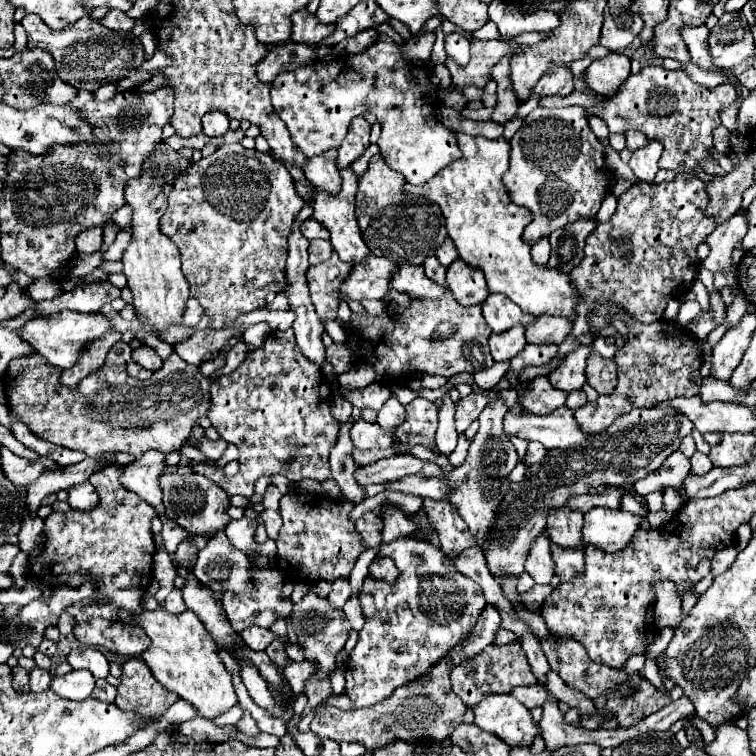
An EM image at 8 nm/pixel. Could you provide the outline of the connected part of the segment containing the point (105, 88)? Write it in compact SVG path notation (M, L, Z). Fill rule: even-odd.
M115 83L104 84L96 92L93 93L94 99L99 101L106 101L112 98L117 93Z

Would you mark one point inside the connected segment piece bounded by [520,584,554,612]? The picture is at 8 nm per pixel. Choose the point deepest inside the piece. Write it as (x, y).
(533, 598)

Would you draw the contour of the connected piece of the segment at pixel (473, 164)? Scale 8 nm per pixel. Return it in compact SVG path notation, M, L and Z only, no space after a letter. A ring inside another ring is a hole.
M456 132L456 140L458 140L458 148L462 150L462 158L448 164L446 168L440 170L440 174L436 174L434 178L430 178L426 184L422 186L414 186L410 182L404 184L404 192L412 192L418 196L426 196L432 202L436 202L444 214L446 220L446 230L448 236L454 240L460 258L472 266L484 272L486 282L490 292L500 292L504 296L508 296L512 302L516 302L522 310L534 314L534 316L542 316L542 314L552 314L552 316L564 316L574 320L574 306L578 302L574 288L570 286L570 278L556 272L556 270L548 270L546 266L538 266L532 262L530 258L530 246L522 242L522 232L524 228L530 224L532 214L520 206L516 206L510 200L510 194L502 182L504 172L508 170L508 160L510 160L510 144L504 138L496 138L496 140L488 140L484 136L468 136L464 132Z

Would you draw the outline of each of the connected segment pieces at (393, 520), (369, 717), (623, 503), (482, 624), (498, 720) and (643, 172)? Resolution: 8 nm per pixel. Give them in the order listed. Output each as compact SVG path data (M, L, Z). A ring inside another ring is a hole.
M390 510L384 516L384 530L382 530L382 544L392 542L400 536L410 536L416 532L416 524L406 518L400 510Z
M440 658L428 670L428 674L424 674L424 678L420 678L418 682L412 680L404 686L398 686L392 692L392 696L388 696L382 702L368 706L368 708L344 712L334 706L322 706L316 710L310 730L320 738L332 738L336 742L360 742L370 752L380 746L388 746L388 742L392 742L392 740L424 742L424 744L426 742L434 744L434 742L446 740L446 738L450 738L452 730L462 722L464 712L466 712L464 702L452 692L450 670L452 670L450 658ZM440 722L446 722L446 730L438 728Z
M624 492L624 496L622 496L622 500L620 500L620 510L626 510L626 512L636 512L636 514L642 514L642 516L646 516L646 512L642 510L642 506L640 506L640 502L636 502L634 500L634 496L630 494L630 492Z
M486 604L486 608L482 610L482 614L480 614L480 618L478 618L478 622L476 622L476 626L474 626L474 630L472 630L470 642L468 642L462 650L450 650L450 654L454 656L452 664L458 666L460 660L472 658L472 656L478 654L484 646L492 644L494 638L496 638L496 630L500 628L500 624L502 624L500 614L498 614L490 604Z
M490 694L484 702L472 706L474 724L482 730L496 734L510 748L524 748L540 734L530 710L526 710L510 694Z
M650 140L648 146L636 150L630 158L630 168L632 172L642 180L642 182L652 182L656 172L658 172L658 160L662 154L662 144L658 140Z

